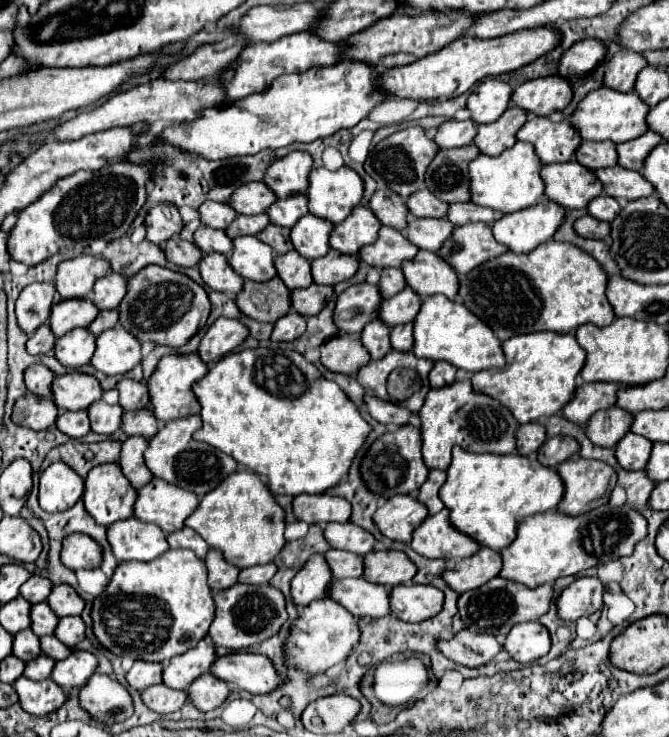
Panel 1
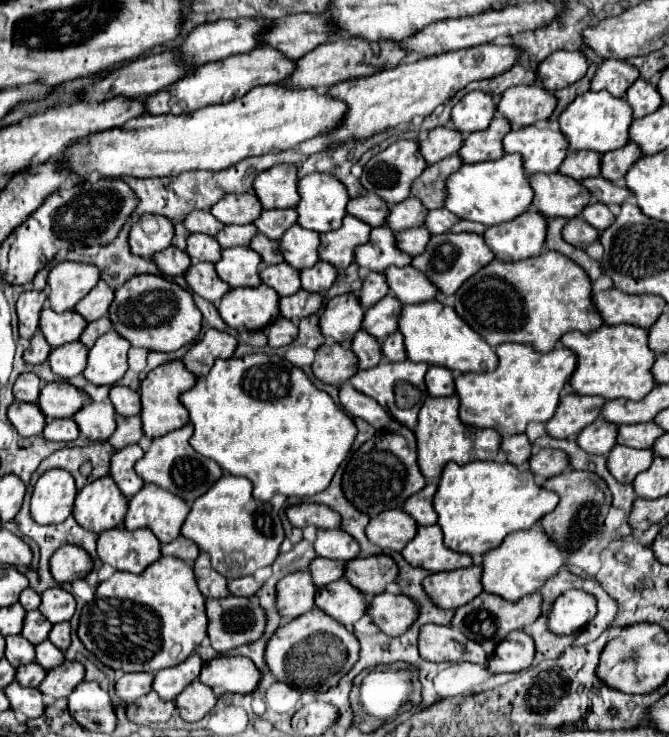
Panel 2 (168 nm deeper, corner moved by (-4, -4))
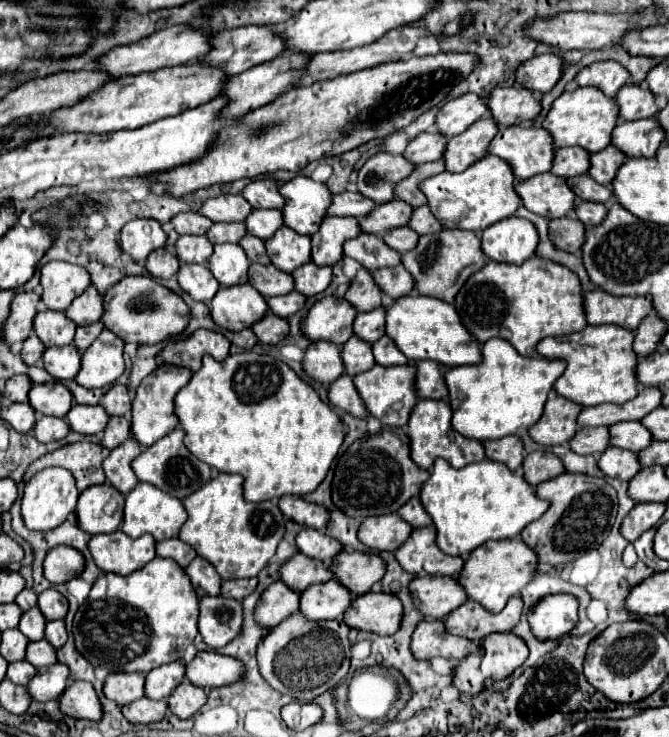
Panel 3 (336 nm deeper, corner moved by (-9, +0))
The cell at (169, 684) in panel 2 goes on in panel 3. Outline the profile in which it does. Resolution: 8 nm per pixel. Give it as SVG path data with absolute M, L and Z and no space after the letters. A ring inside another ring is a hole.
M183 660L171 662L165 666L159 666L147 674L147 684L145 684L145 696L153 700L163 700L171 696L171 692L185 680L183 672Z

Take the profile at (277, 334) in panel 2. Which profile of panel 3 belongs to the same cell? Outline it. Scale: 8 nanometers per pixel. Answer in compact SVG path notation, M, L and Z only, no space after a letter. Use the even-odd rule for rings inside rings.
M267 314L263 320L253 324L253 332L261 344L279 344L289 336L289 322L275 314Z

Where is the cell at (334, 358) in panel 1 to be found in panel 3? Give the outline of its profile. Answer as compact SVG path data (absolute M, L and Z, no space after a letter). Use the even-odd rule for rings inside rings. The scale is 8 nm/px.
M313 342L303 358L305 372L315 378L317 382L329 386L343 374L343 362L339 356L339 346L331 342Z

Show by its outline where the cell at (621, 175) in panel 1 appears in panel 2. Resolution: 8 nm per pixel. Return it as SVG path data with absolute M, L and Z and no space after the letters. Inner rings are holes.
M596 176L596 178L586 178L582 180L582 186L588 188L588 192L602 204L622 204L630 192L626 192L626 188L622 186L616 186L616 184L610 184L608 180L602 180L602 176Z

